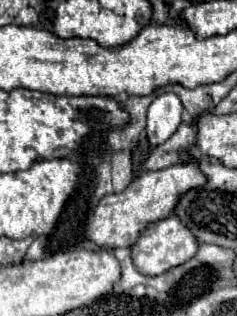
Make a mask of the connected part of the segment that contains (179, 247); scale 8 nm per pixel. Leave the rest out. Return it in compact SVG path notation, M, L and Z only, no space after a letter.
M172 214L164 220L156 220L152 224L148 224L136 244L132 246L132 260L134 260L134 266L140 274L144 276L160 276L164 272L168 272L170 268L174 266L180 266L184 264L186 260L190 260L198 250L198 242L196 238L192 238L192 232L186 228L186 226L180 226L180 220Z

